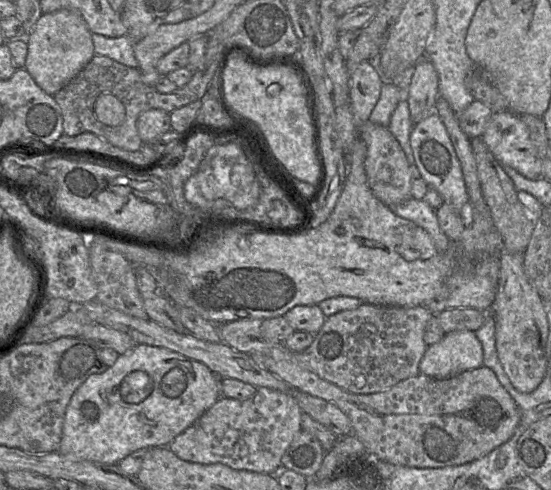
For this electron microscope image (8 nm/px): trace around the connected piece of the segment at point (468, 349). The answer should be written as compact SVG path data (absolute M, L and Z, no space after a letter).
M453 331L426 348L419 364L419 374L447 379L481 366L483 349L475 332Z

